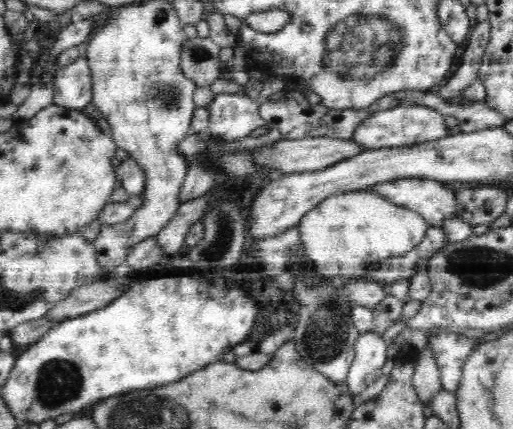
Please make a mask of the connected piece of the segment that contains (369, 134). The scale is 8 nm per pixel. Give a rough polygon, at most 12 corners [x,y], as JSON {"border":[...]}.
{"border":[[424,105],[376,111],[354,131],[367,149],[405,147],[449,135]]}

